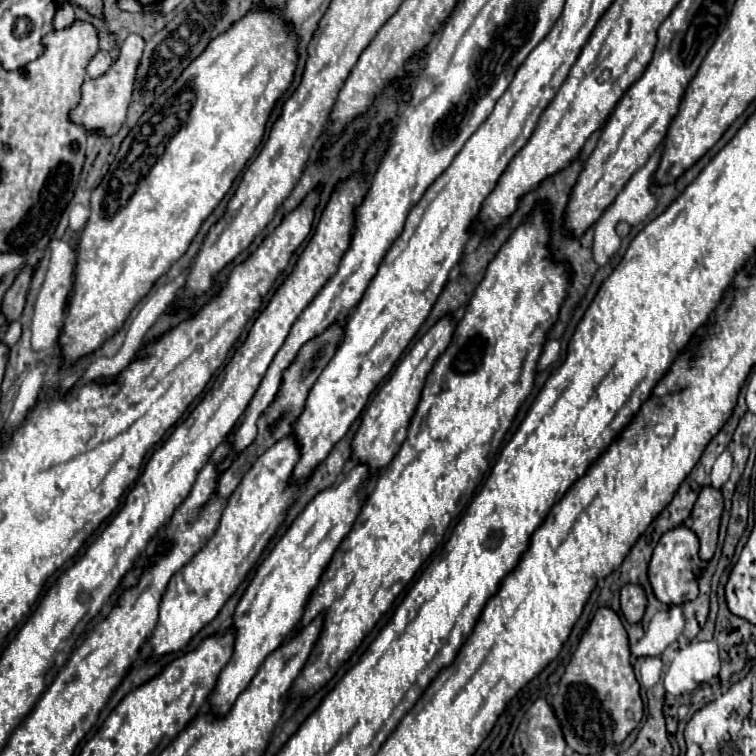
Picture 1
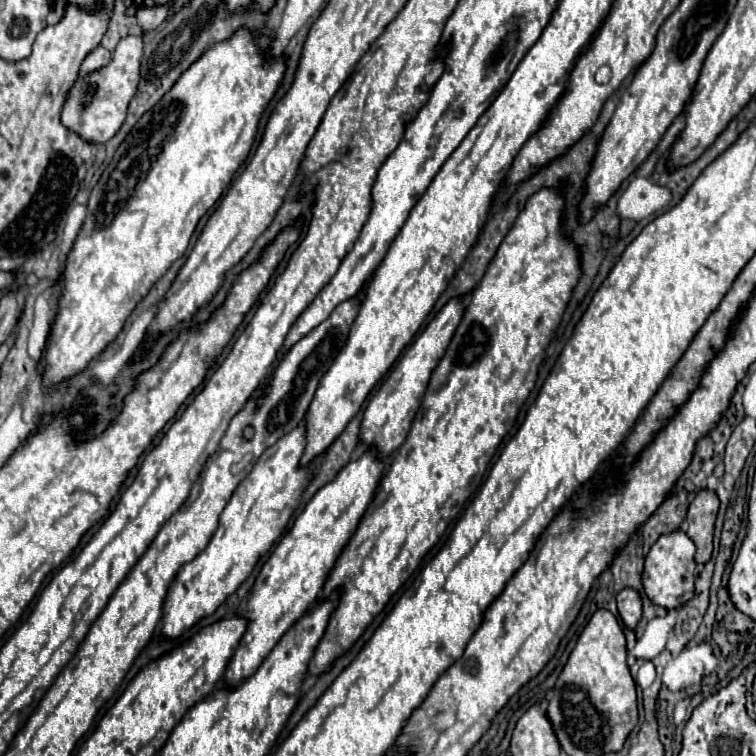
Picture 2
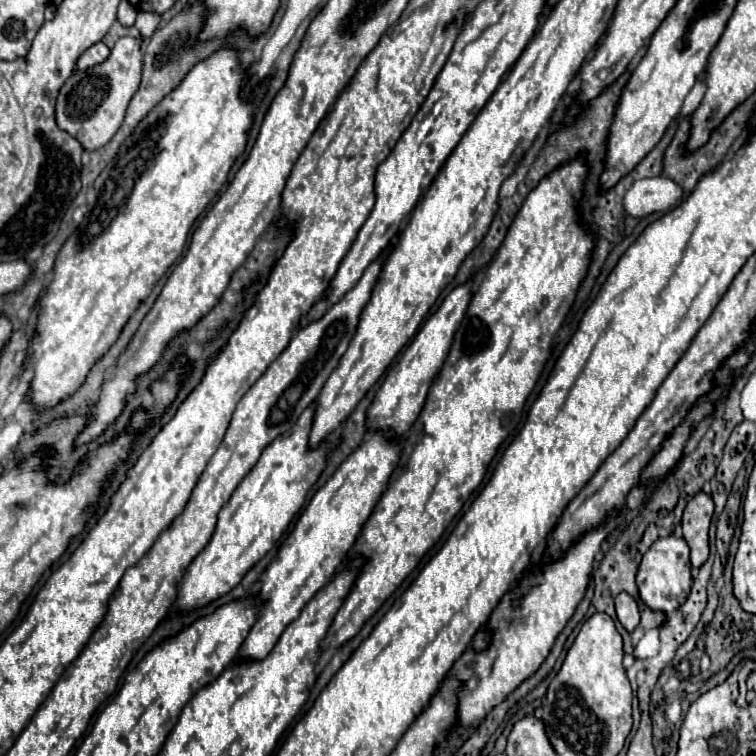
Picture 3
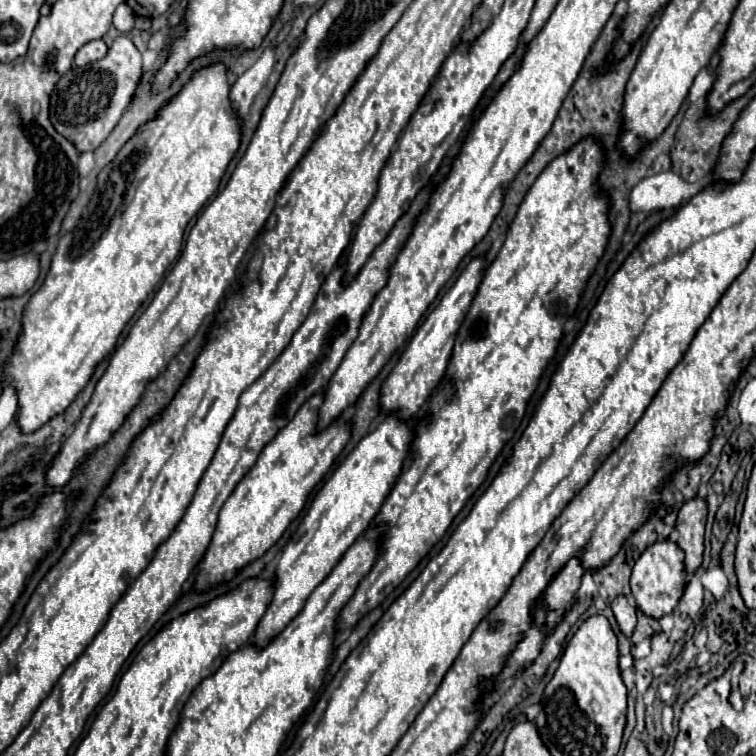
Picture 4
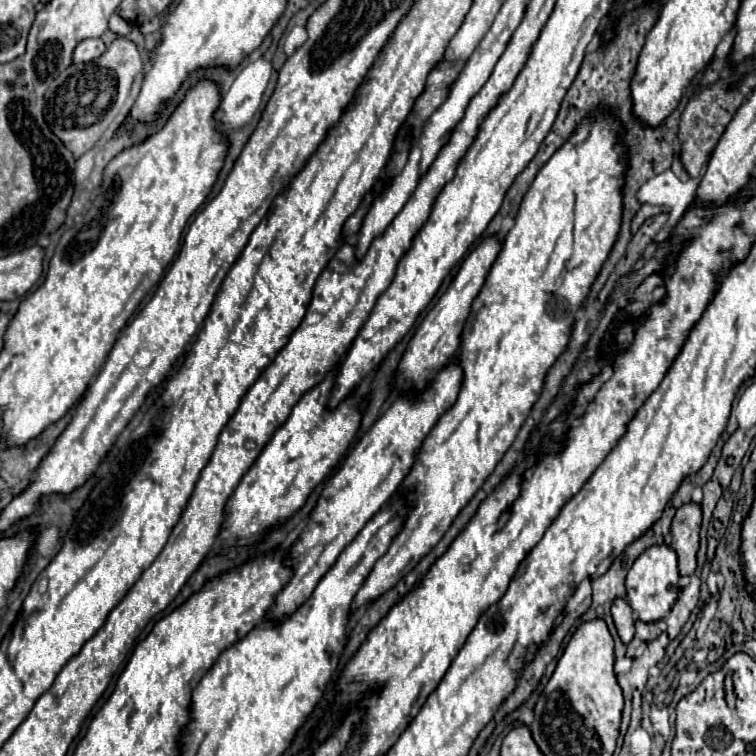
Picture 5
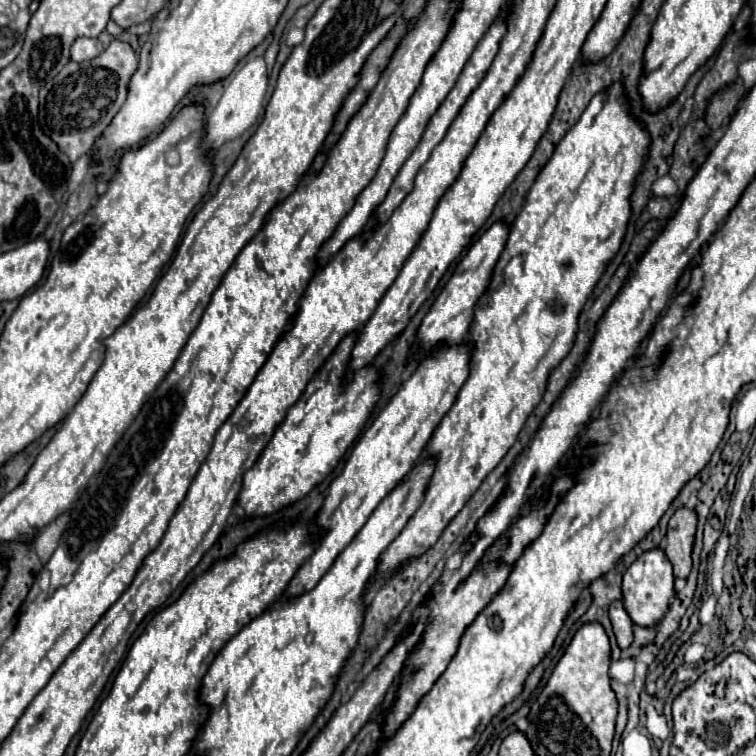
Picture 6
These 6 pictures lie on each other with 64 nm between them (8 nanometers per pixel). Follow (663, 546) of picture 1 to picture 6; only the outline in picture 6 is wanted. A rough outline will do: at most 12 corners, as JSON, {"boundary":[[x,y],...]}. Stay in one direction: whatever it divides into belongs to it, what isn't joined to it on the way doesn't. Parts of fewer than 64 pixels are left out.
{"boundary":[[652,548],[624,574],[624,606],[654,626],[674,596],[672,562]]}

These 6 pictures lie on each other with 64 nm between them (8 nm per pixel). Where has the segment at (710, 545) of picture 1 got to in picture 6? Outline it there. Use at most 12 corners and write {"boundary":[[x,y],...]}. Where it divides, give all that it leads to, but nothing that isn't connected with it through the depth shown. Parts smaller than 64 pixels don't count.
{"boundary":[[678,508],[668,522],[666,556],[676,578],[692,570],[698,514]]}

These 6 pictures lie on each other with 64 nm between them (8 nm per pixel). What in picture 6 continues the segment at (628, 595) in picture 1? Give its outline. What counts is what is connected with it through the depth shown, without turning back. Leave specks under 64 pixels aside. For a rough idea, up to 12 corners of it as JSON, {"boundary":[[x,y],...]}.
{"boundary":[[624,602],[610,604],[610,620],[624,650],[632,644],[632,618]]}

